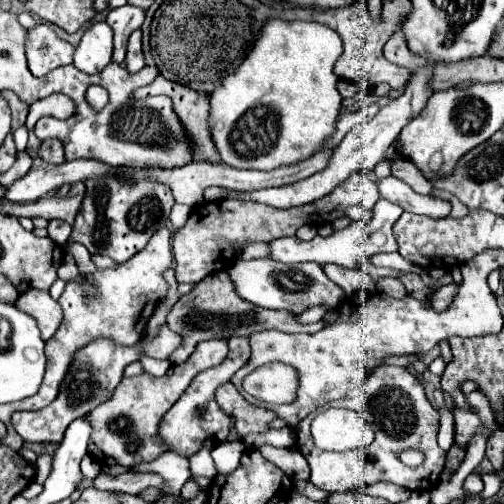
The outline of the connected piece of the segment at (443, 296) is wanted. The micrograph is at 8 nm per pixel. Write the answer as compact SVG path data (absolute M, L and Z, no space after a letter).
M449 283L449 285L443 285L439 291L435 291L431 295L431 305L437 309L437 311L443 311L447 309L451 303L453 303L453 293L457 293L457 285Z

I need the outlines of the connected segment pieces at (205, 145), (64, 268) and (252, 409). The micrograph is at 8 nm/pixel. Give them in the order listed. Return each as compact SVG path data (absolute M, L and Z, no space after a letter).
M157 77L151 85L135 91L137 99L149 95L167 95L173 99L173 109L193 139L195 159L209 159L211 163L221 161L209 131L209 95L201 95L201 91L193 91L165 77Z
M65 255L63 263L61 263L61 267L59 267L59 279L71 281L71 279L77 279L77 275L79 275L79 269L77 269L77 265L75 265L75 259L73 259L71 255Z
M227 382L215 392L215 401L219 407L235 419L235 427L239 435L247 435L253 431L269 429L269 423L275 419L275 413L269 409L261 409L243 399L243 395L235 389L235 385Z

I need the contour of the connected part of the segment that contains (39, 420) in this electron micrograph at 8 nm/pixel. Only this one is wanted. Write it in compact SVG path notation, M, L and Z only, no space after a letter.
M161 325L159 333L153 339L141 339L133 347L111 343L111 339L95 339L93 343L89 343L87 347L77 351L77 355L73 357L73 363L69 365L69 371L61 383L59 395L49 407L39 411L17 411L11 415L11 423L13 423L15 431L25 441L31 441L31 443L47 443L47 441L59 443L71 421L85 417L89 411L93 411L97 405L101 405L105 399L109 399L109 395L113 395L117 383L123 377L123 369L129 363L139 361L143 353L149 357L155 357L155 359L169 359L169 355L181 345L181 341L183 341L181 335L173 333L167 325Z

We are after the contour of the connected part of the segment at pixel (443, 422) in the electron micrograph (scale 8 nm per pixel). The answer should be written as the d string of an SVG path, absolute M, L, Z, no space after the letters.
M440 389L434 391L435 401L438 403L438 412L440 415L439 428L439 447L443 451L449 451L449 447L455 443L455 427L453 427L453 415L451 411L444 407L443 392Z

